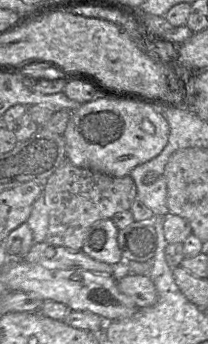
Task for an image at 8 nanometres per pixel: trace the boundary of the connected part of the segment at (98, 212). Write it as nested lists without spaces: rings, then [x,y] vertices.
[[[66,159],[47,179],[44,187],[49,226],[45,243],[80,251],[91,226],[99,220],[111,219],[115,214],[130,210],[137,188],[132,178],[113,177],[90,169],[79,168]]]

